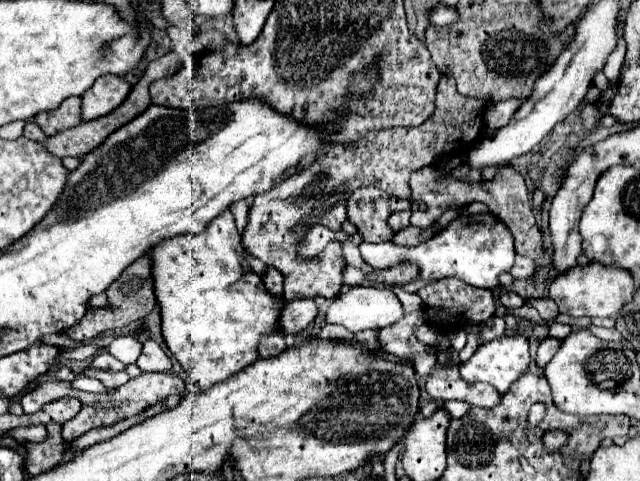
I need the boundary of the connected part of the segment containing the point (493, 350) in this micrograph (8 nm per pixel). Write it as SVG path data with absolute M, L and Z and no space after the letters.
M500 336L492 342L486 342L486 344L480 344L478 350L474 352L474 356L460 364L460 376L466 380L466 382L488 382L492 384L500 394L508 392L510 384L520 378L526 368L530 364L530 354L528 354L528 338L526 336Z

